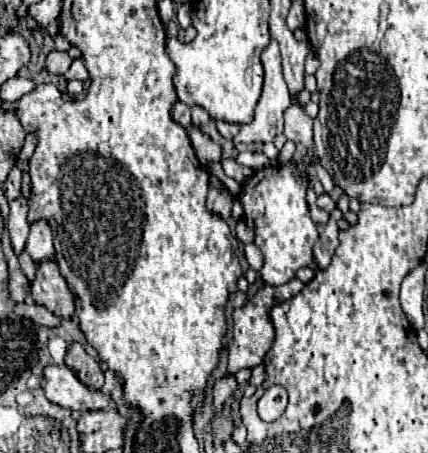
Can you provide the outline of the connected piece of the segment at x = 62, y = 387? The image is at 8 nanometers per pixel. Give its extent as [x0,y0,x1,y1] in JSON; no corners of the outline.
[44,365,110,411]

